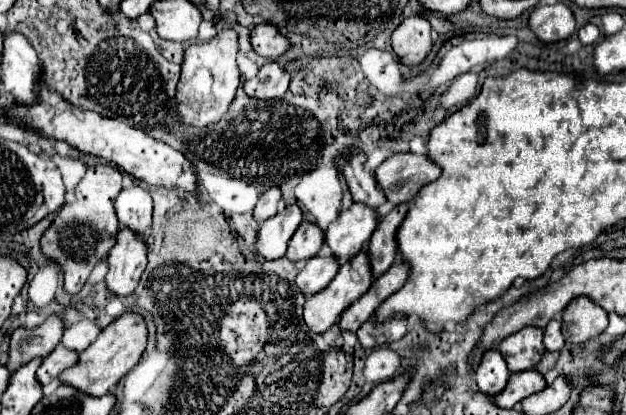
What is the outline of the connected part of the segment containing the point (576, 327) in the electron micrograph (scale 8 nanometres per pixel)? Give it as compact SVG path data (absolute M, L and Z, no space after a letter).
M574 298L562 312L562 334L566 342L582 344L600 336L608 326L608 314L590 302L590 298Z

